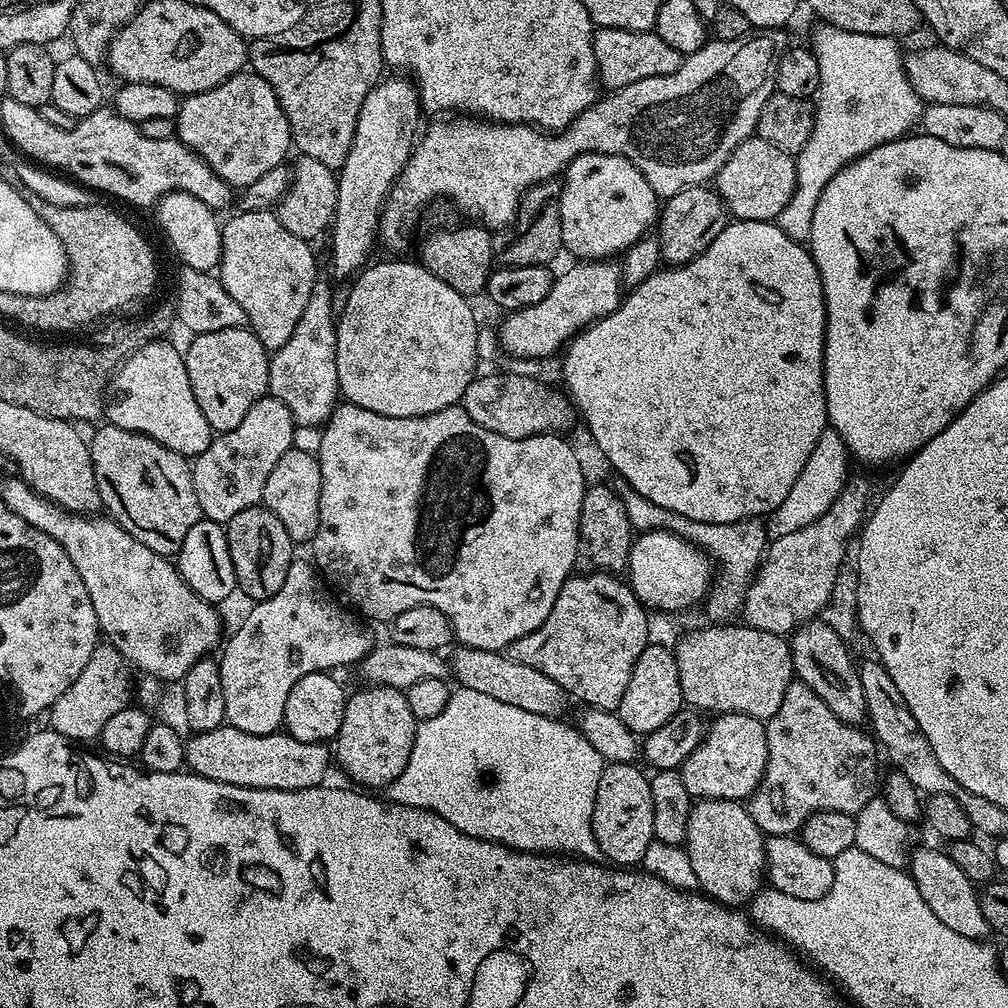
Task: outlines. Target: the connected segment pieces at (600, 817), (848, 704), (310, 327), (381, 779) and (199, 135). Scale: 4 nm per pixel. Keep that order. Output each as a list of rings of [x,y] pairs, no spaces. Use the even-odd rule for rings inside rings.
[[[605,763],[602,774],[598,778],[598,790],[594,798],[592,810],[592,833],[596,839],[597,849],[609,856],[616,866],[636,866],[649,855],[654,843],[654,804],[650,798],[650,780],[636,769],[635,763],[614,764]]]
[[[808,620],[791,633],[792,670],[795,679],[810,686],[810,690],[814,690],[814,694],[818,694],[818,698],[822,698],[822,702],[826,702],[826,706],[830,706],[830,710],[838,714],[838,718],[846,722],[860,722],[860,719],[865,719],[866,705],[857,665],[852,665],[852,656],[848,653],[847,646],[840,641],[839,634],[821,620]]]
[[[322,282],[312,289],[290,338],[271,353],[268,392],[290,410],[293,421],[302,427],[323,425],[337,405],[340,383],[336,365],[336,320],[334,308],[332,312],[332,292]]]
[[[364,686],[361,692],[353,696],[351,693],[345,699],[342,726],[334,741],[335,763],[337,760],[344,767],[353,785],[368,790],[387,789],[402,774],[402,770],[406,770],[406,762],[410,762],[417,723],[407,695],[401,689]]]
[[[245,70],[236,72],[229,78],[223,80],[218,86],[214,86],[205,92],[193,92],[185,95],[179,101],[174,125],[175,135],[181,144],[188,147],[188,151],[196,153],[208,167],[214,170],[233,189],[243,190],[252,184],[262,174],[281,167],[285,163],[284,155],[288,148],[293,147],[292,135],[286,114],[280,109],[278,98],[268,83],[258,75],[257,72]]]

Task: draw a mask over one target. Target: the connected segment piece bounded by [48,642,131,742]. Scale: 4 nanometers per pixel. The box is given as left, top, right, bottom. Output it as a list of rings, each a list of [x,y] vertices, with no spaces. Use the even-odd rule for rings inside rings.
[[[106,642],[97,643],[82,674],[69,688],[66,700],[56,701],[54,709],[49,711],[51,729],[74,742],[99,737],[107,719],[113,714],[118,714],[119,710],[126,708],[131,701],[130,682],[125,669],[127,670],[127,667],[123,656],[115,647]],[[67,704],[68,712],[72,716],[65,716]]]

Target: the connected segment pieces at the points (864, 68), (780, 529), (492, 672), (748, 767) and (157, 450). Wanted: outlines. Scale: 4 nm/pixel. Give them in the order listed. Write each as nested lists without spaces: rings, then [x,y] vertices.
[[[817,23],[812,32],[810,47],[818,58],[818,74],[820,75],[820,91],[814,104],[812,117],[812,133],[800,152],[795,153],[796,185],[790,202],[778,217],[780,229],[792,240],[807,241],[812,229],[814,206],[818,206],[818,198],[822,198],[822,190],[840,170],[851,160],[866,154],[874,146],[882,146],[891,140],[898,140],[909,135],[917,127],[918,117],[922,112],[922,101],[910,86],[908,75],[904,72],[904,56],[895,39],[891,36],[871,36],[858,34],[836,28],[832,24]]]
[[[831,426],[825,428],[822,438],[818,438],[814,451],[806,461],[806,466],[802,466],[802,474],[798,474],[794,486],[790,486],[790,494],[786,494],[782,506],[775,508],[767,517],[767,531],[776,536],[785,536],[794,530],[802,530],[802,526],[810,526],[810,522],[826,514],[830,506],[834,506],[844,483],[850,479],[848,460],[850,461],[850,453],[842,438]]]
[[[467,646],[457,649],[450,656],[450,668],[460,688],[478,690],[478,694],[490,694],[490,698],[498,698],[498,702],[518,706],[530,714],[553,718],[561,715],[559,712],[564,708],[566,693],[560,689],[558,682],[554,682],[554,678],[546,678],[542,670],[534,670],[534,666],[522,666],[522,662],[514,662],[503,651],[491,652]]]
[[[722,712],[715,717],[713,724],[707,725],[704,739],[680,765],[678,771],[682,782],[686,786],[689,796],[702,800],[735,800],[747,801],[757,784],[764,779],[764,767],[768,761],[768,747],[766,746],[765,721],[747,716]]]
[[[105,423],[103,427],[93,434],[92,440],[90,436],[94,478],[103,511],[134,538],[138,538],[142,546],[150,546],[150,550],[154,550],[159,556],[175,557],[182,542],[186,542],[186,534],[190,534],[190,526],[202,519],[198,494],[194,494],[189,461],[174,450],[162,446],[154,438],[143,436],[141,432],[115,428],[109,423]]]

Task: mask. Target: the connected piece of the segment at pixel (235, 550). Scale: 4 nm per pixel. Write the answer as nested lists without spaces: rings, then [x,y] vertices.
[[[257,506],[234,514],[234,518],[228,520],[226,531],[237,589],[241,593],[244,591],[252,602],[278,594],[294,559],[294,541],[290,534],[286,534],[286,526],[282,526],[282,522],[278,522],[278,518],[268,508]]]

